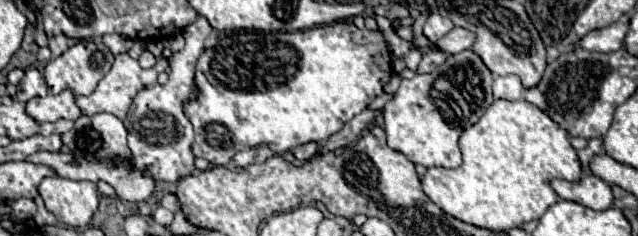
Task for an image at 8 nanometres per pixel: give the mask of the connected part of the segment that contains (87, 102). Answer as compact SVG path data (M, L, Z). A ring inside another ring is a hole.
M117 54L111 70L101 78L101 82L97 84L97 88L93 90L93 94L89 94L89 96L77 96L75 102L81 108L81 114L85 114L85 116L93 116L93 114L99 114L99 112L109 112L109 114L115 114L117 118L125 120L125 114L127 114L127 110L129 110L135 94L139 90L155 84L157 82L157 74L165 71L168 67L169 60L165 57L159 58L153 68L145 70L129 54Z

